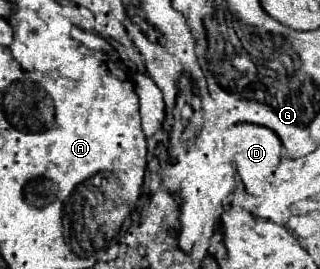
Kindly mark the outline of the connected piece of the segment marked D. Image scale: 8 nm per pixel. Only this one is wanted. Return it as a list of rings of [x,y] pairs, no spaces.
[[[245,123],[245,125],[235,125],[235,127],[227,129],[225,143],[227,143],[227,149],[233,151],[233,157],[235,157],[233,167],[235,167],[235,173],[239,175],[245,191],[253,197],[261,197],[267,187],[267,179],[275,173],[283,159],[283,147],[279,143],[279,137],[275,137],[275,133],[271,133],[271,129]]]

